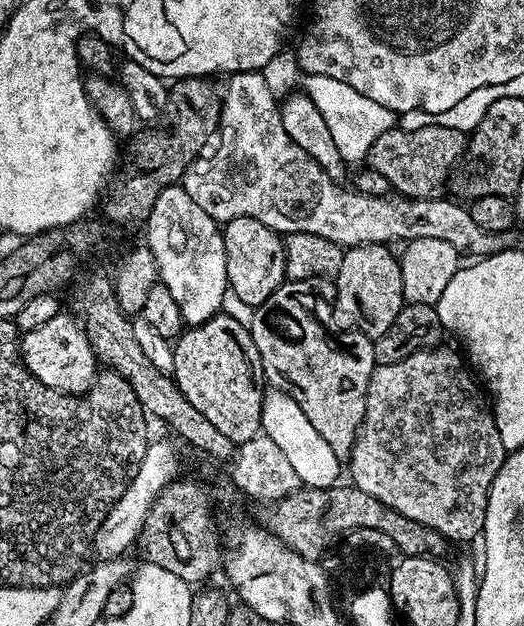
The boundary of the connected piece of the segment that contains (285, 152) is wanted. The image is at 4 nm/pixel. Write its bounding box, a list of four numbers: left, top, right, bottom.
[181,70,508,260]

